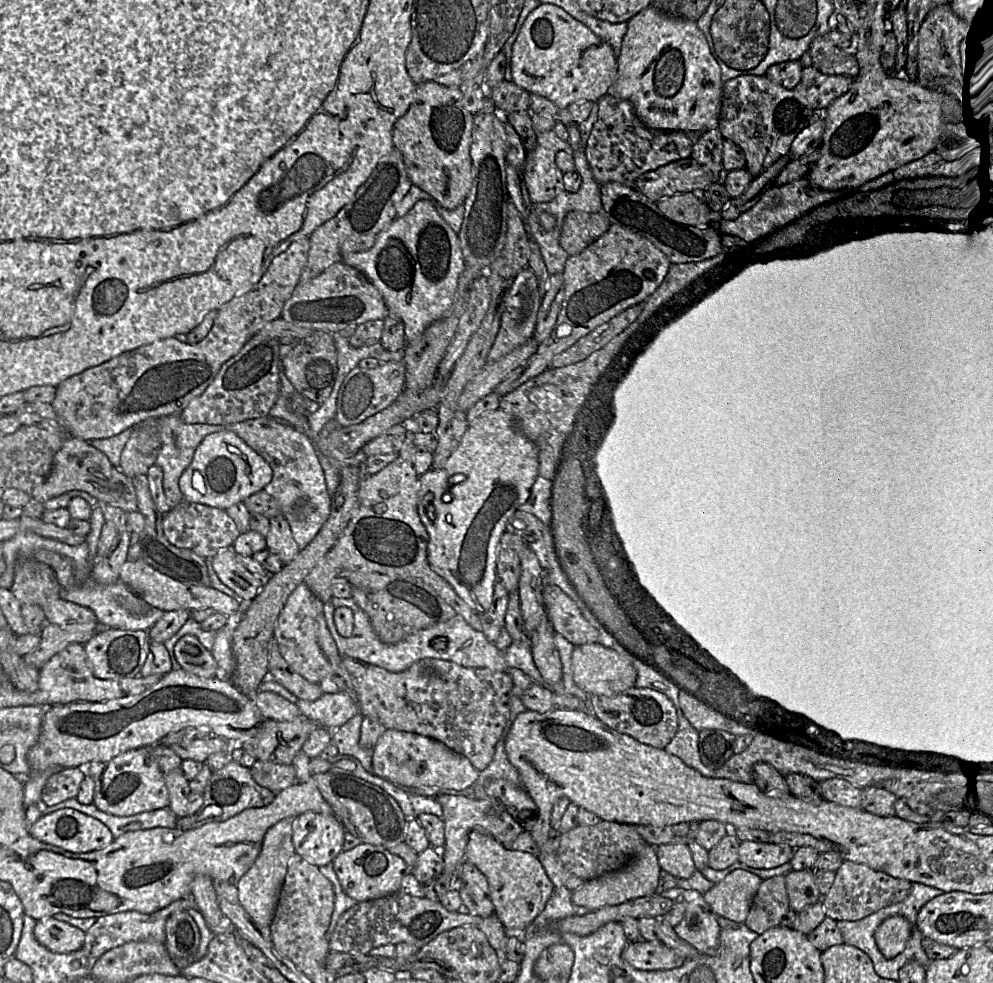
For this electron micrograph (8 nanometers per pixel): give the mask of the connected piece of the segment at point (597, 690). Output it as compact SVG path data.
M601 644L574 646L571 659L573 681L588 695L614 697L634 687L637 678L635 668L618 653Z

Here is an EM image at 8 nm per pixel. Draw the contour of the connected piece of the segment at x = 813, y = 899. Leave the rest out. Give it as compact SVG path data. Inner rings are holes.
M813 869L790 871L785 875L789 906L797 913L805 907L822 901L822 895L815 883Z

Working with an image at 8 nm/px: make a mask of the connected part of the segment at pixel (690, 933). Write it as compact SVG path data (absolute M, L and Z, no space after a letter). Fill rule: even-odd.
M684 890L685 914L674 926L676 934L701 954L713 955L719 946L720 925L717 915L697 890Z

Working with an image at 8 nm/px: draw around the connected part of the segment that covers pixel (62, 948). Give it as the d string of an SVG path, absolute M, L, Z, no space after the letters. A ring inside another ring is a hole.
M53 917L36 921L33 930L36 940L55 953L79 950L85 941L85 932Z

